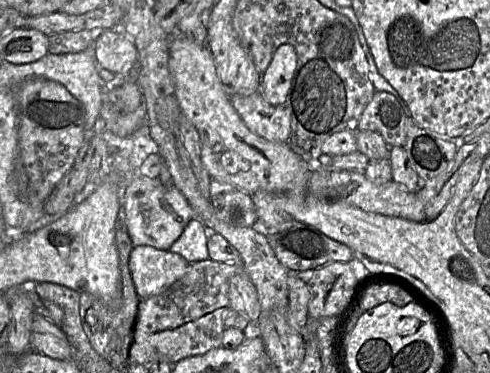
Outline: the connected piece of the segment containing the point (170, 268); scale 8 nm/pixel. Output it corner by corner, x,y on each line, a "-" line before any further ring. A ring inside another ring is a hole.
134,246
129,268
140,300
157,295
180,279
189,263
179,254
150,246

